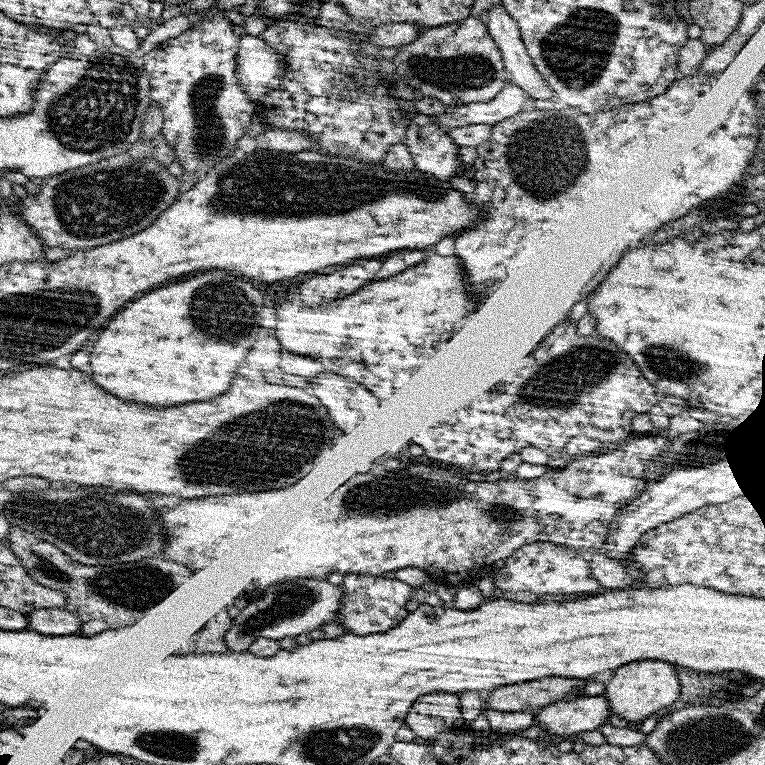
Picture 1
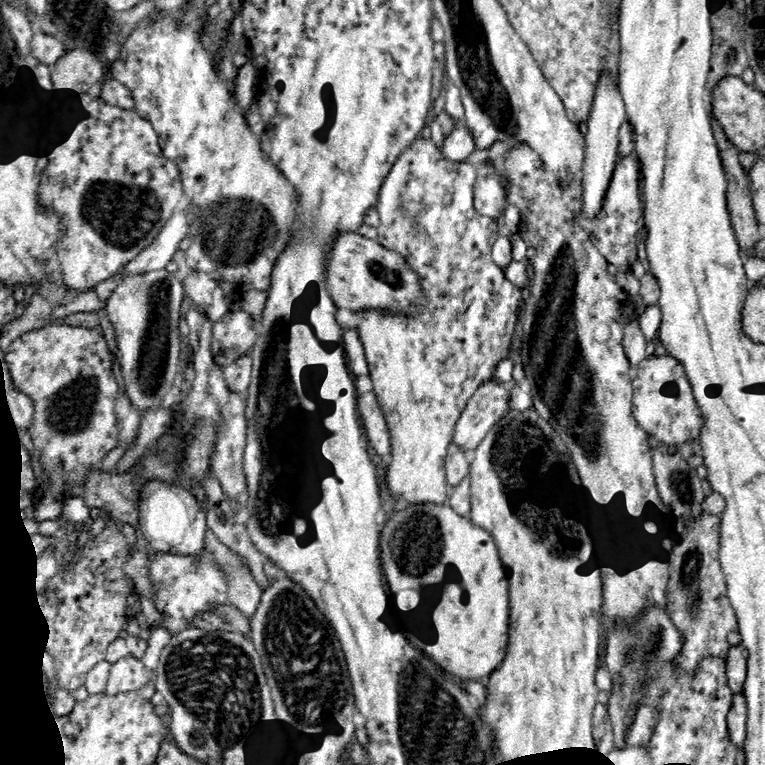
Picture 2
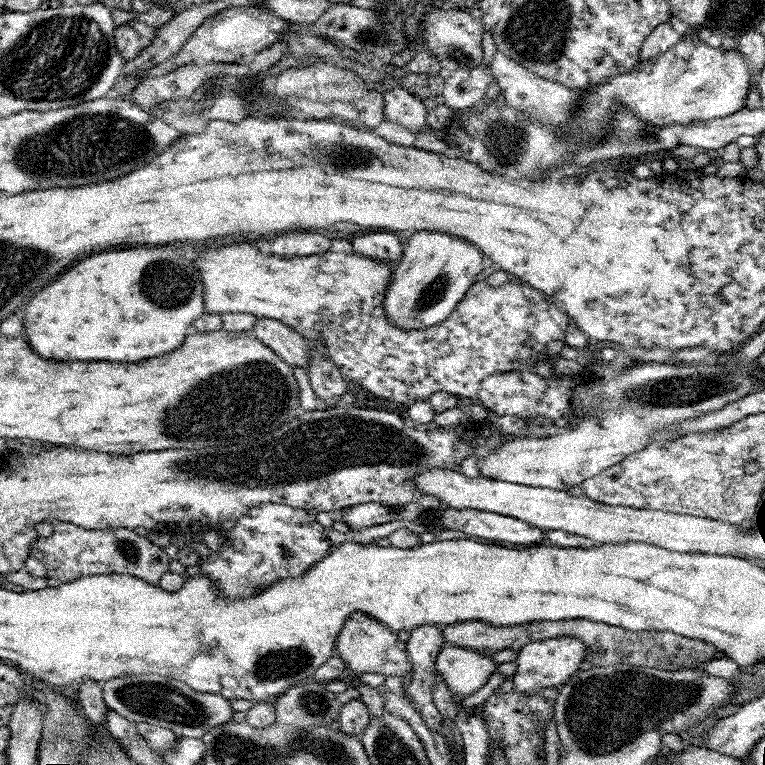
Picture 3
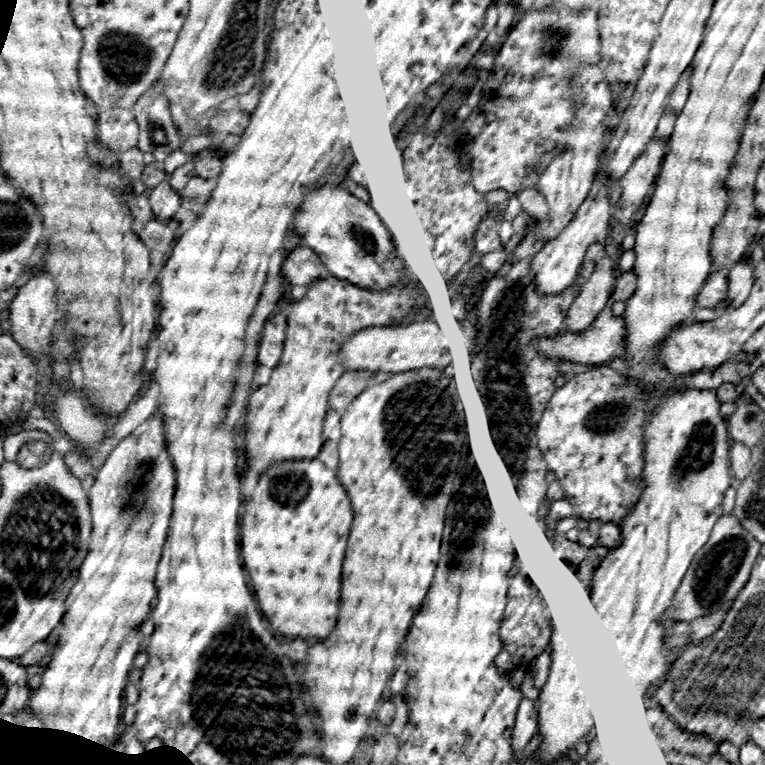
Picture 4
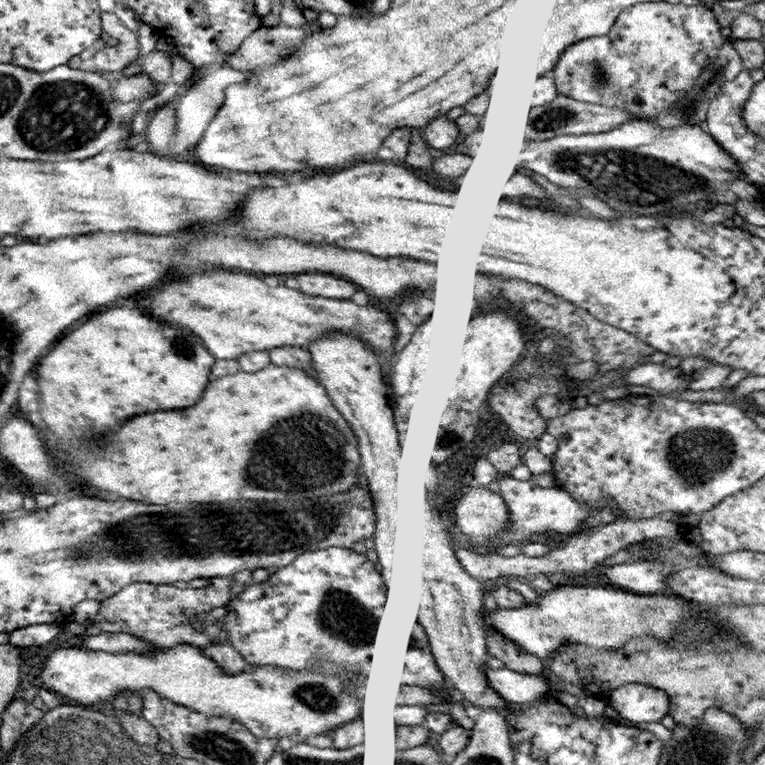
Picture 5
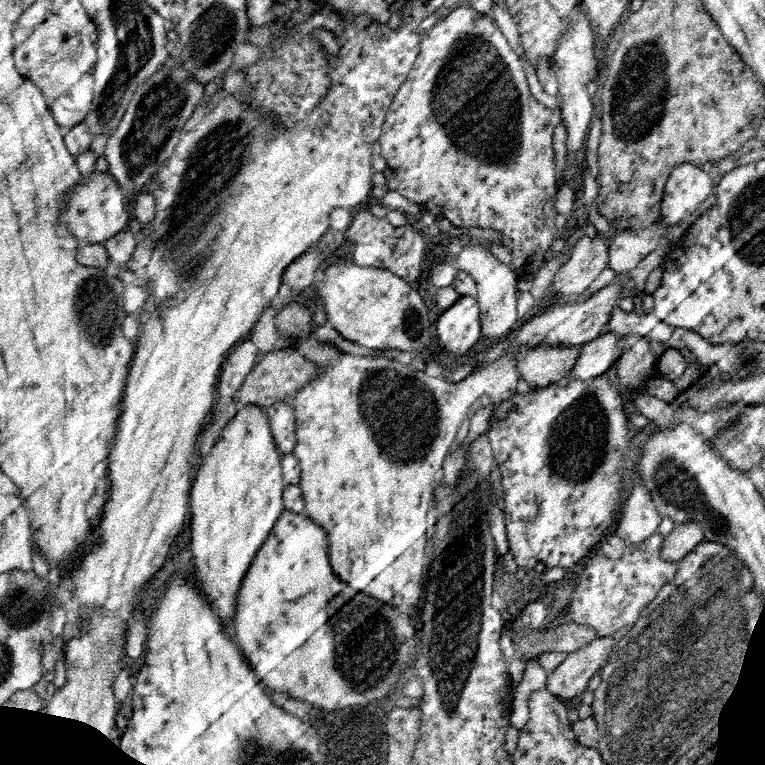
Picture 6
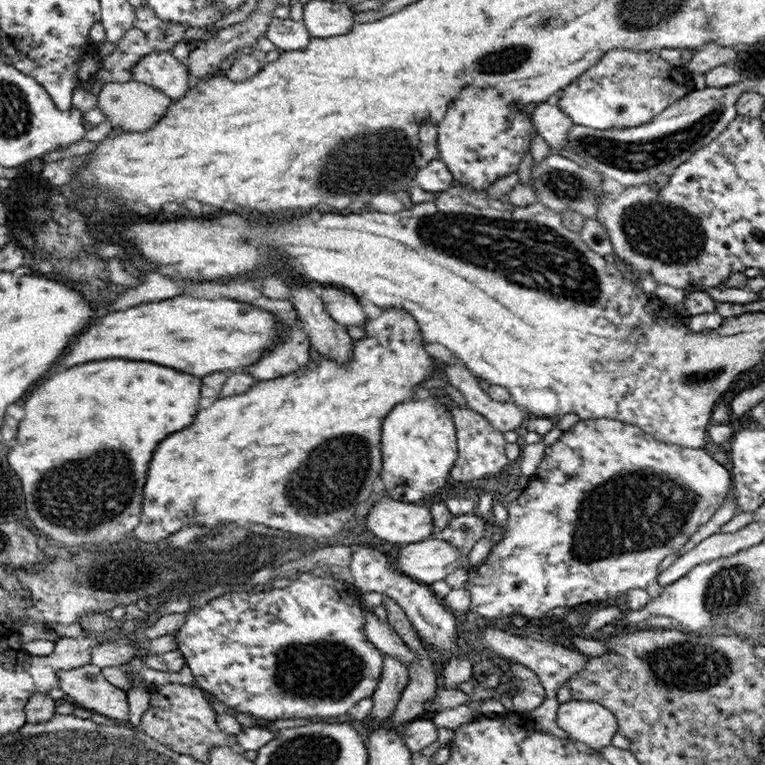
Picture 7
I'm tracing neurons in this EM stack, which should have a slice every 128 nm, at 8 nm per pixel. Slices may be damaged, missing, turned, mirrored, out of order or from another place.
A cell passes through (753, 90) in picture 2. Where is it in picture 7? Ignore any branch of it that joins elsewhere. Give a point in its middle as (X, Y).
(593, 726)

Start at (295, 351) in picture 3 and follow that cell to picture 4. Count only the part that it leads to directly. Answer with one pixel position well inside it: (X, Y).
(350, 383)

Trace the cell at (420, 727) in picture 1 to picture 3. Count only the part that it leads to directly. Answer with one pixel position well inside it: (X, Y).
(366, 646)

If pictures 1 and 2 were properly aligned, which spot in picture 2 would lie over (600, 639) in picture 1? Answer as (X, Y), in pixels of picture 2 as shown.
(686, 154)

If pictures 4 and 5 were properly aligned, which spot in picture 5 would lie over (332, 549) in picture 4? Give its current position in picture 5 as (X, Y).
(148, 399)

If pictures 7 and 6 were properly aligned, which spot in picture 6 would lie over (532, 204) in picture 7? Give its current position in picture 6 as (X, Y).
(161, 162)

